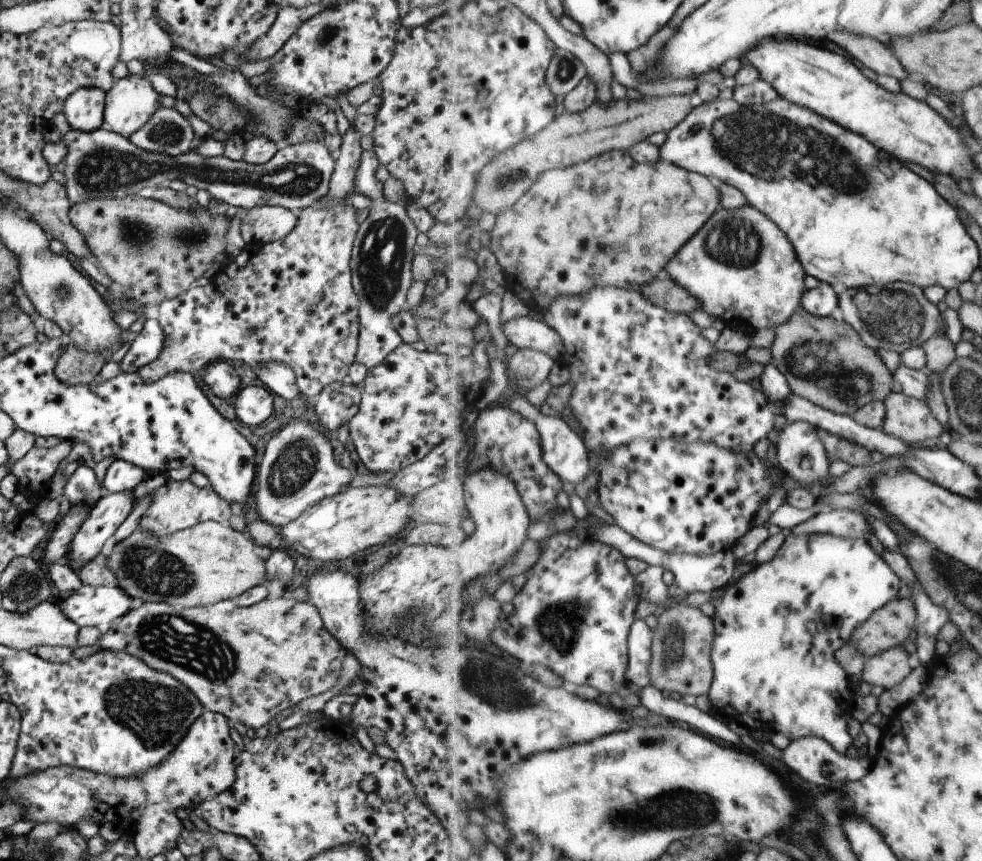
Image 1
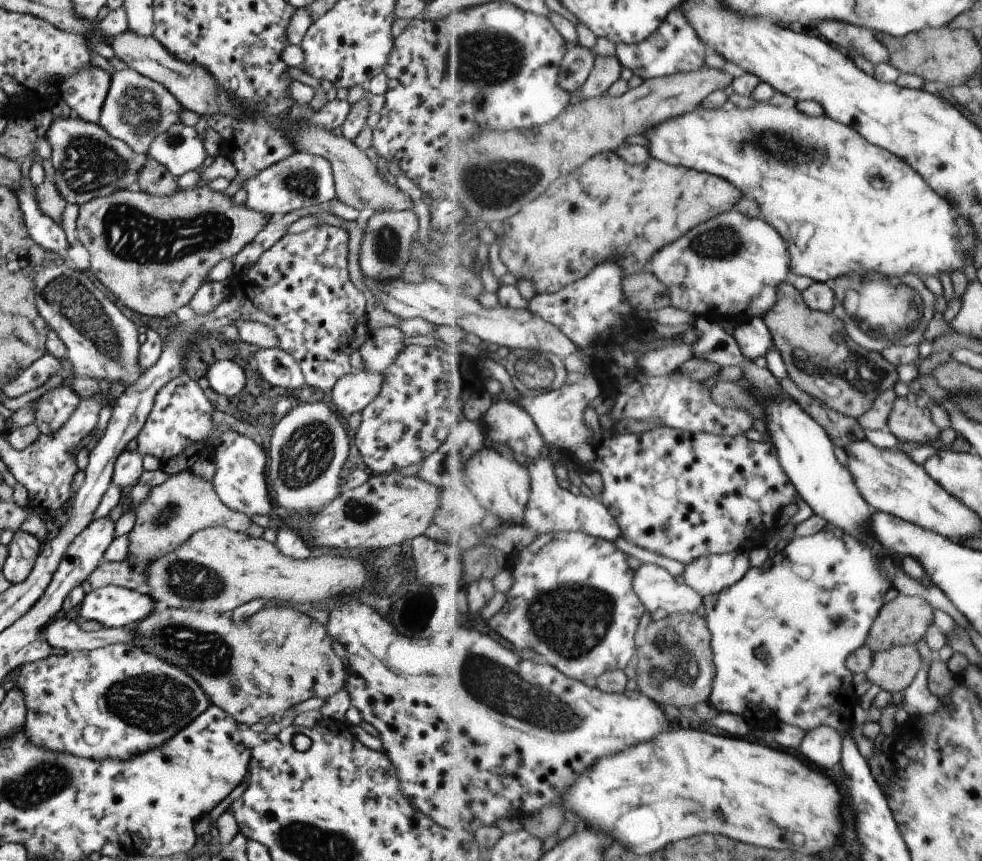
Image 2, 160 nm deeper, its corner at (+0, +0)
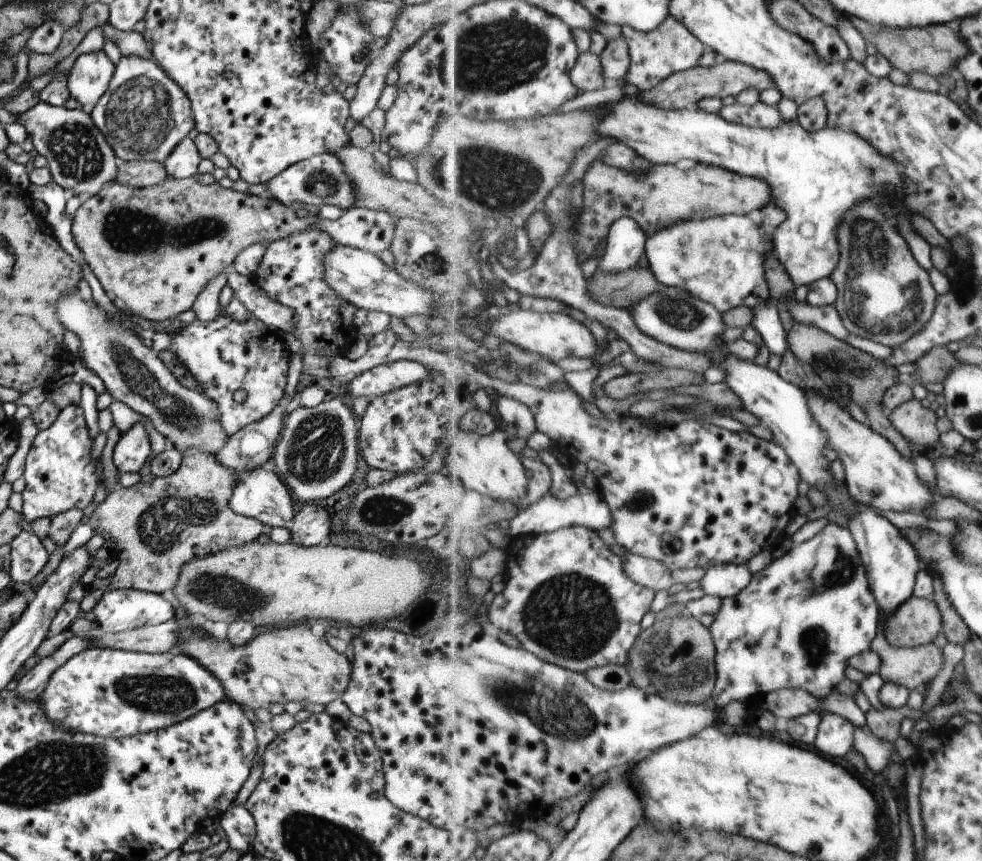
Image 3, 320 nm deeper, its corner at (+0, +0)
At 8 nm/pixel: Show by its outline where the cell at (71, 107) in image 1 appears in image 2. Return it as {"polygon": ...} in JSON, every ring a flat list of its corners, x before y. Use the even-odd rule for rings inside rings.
{"polygon":[[89,65,76,70,61,81,59,98,72,110,73,116,95,123,99,116,110,76,102,68]]}

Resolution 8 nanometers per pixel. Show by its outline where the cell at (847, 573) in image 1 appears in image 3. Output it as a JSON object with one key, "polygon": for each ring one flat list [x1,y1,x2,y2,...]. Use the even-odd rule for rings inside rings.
{"polygon":[[828,523,815,537,801,543,798,547,791,549,780,559,772,563,759,573,755,573,751,584,735,598,723,599,722,607,716,614,710,630,716,642,716,669,717,682,712,700,719,708,727,706,733,700,749,701,755,696,767,696,770,692,788,688,800,688,824,699,839,689,839,684,845,678,845,668,849,660,858,654,864,653,872,645,873,639,880,633,879,620,881,620,881,609,873,592,872,583,868,577,868,567,865,566,856,539,849,528,838,526,835,523]]}

